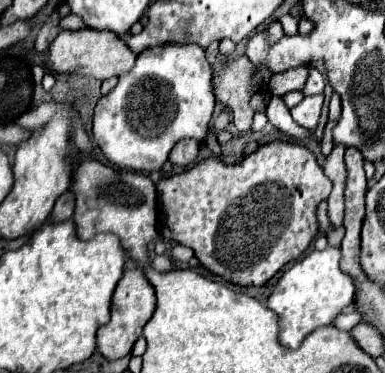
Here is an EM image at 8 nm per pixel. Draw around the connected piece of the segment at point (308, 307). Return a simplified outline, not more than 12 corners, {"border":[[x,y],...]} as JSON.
{"border":[[340,248],[312,250],[278,280],[268,308],[280,342],[302,340],[354,302]]}

